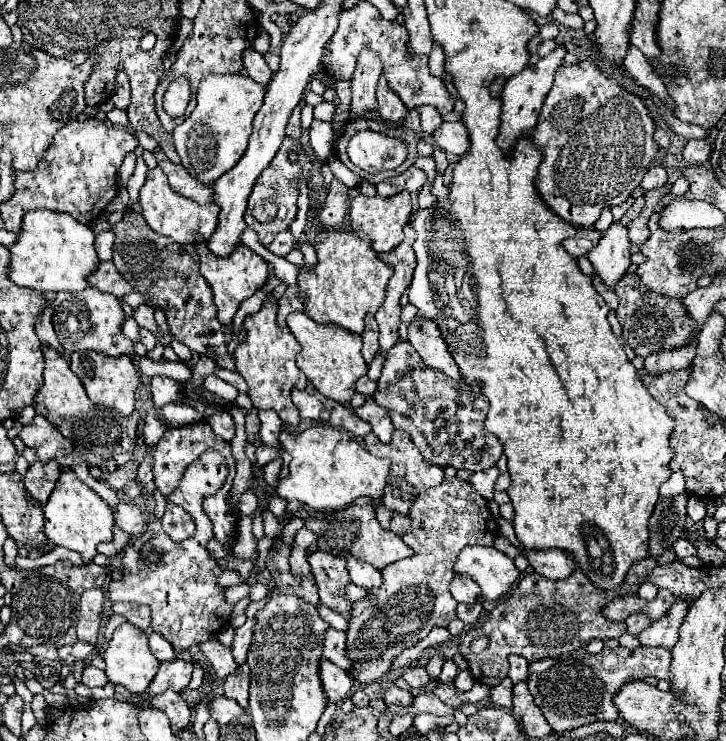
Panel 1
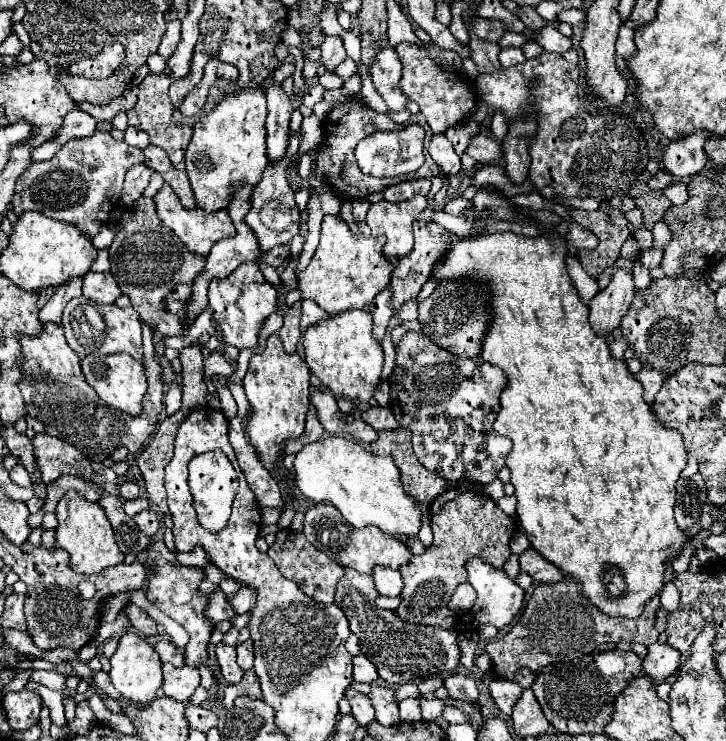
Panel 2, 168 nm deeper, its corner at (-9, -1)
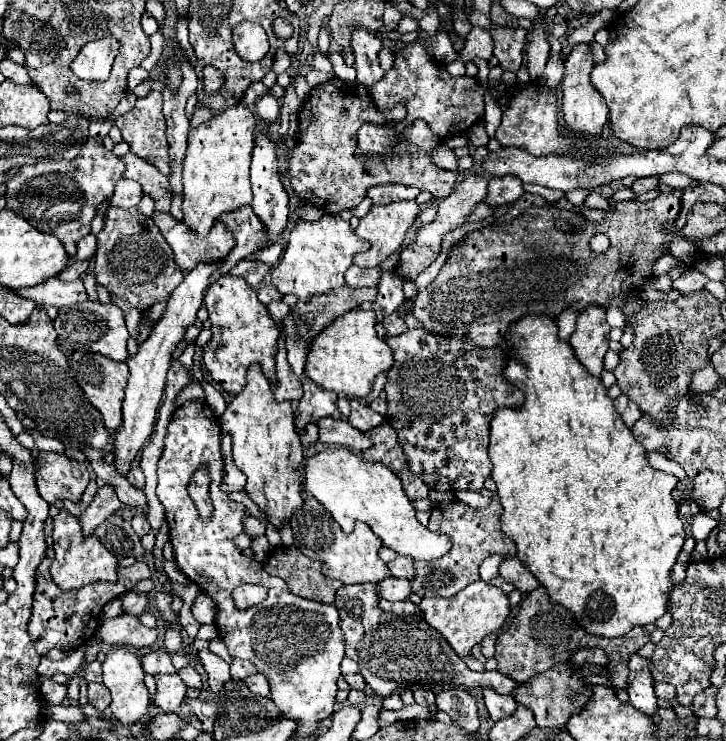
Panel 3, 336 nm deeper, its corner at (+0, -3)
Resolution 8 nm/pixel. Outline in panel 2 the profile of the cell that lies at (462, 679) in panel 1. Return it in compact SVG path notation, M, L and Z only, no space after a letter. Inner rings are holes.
M420 698L420 708L422 708L422 718L424 720L430 720L434 722L438 718L440 712L444 712L446 706L450 706L450 702L454 702L452 698L446 698L446 700L440 700L440 698L434 698L434 700L426 700L426 698Z

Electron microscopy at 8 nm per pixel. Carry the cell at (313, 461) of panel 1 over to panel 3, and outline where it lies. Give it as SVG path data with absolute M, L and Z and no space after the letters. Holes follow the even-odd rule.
M327 448L317 452L305 464L305 492L315 496L343 528L353 532L355 522L365 522L383 542L383 546L395 550L399 556L429 562L451 550L451 538L427 530L417 518L415 510L405 498L399 478L379 462L365 462L361 456L345 448Z

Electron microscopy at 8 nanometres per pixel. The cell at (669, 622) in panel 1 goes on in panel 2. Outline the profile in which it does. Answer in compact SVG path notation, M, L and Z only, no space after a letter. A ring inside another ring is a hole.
M656 642L648 646L648 656L644 658L642 668L644 668L644 674L652 676L656 684L660 684L680 668L680 652L670 644Z

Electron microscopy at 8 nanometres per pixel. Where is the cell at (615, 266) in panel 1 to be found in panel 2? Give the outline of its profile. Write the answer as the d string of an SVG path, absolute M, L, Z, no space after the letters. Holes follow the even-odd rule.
M616 268L610 284L590 300L590 324L602 336L610 334L626 314L634 296L632 272Z

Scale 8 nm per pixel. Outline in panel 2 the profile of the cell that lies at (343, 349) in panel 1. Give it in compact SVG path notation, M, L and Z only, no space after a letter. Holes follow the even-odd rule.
M366 310L340 312L340 316L330 316L326 320L316 322L304 332L304 354L306 364L312 374L334 392L336 398L358 398L360 402L368 402L376 384L380 382L384 354L382 346L376 344L372 336L372 316Z

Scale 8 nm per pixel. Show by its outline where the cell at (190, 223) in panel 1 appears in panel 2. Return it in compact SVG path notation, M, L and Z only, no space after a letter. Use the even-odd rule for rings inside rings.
M164 184L158 194L154 196L154 202L156 202L156 214L160 216L160 222L164 226L168 226L170 230L176 232L176 236L182 240L182 244L194 252L194 254L202 254L202 256L208 256L210 248L222 240L222 238L228 238L228 236L234 236L236 234L236 228L228 216L226 210L220 210L220 212L204 212L202 208L194 208L194 210L186 210L182 208L180 200L176 200L176 194L172 192L172 188L168 188L168 184Z

